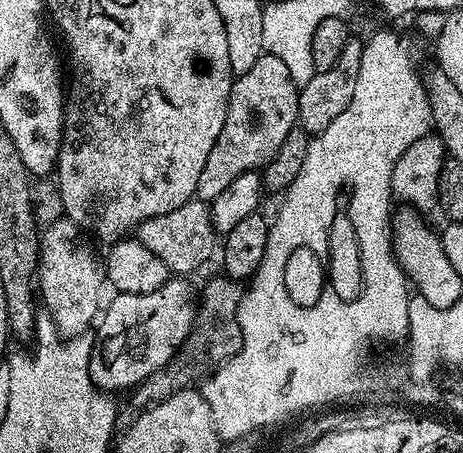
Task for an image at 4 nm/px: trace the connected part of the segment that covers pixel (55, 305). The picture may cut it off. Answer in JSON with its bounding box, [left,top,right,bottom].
[37,216,104,338]

